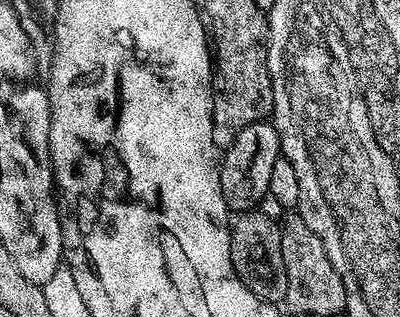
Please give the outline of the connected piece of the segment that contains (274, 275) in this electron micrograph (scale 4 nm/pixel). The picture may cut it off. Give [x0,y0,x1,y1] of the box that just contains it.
[230,210,288,301]

